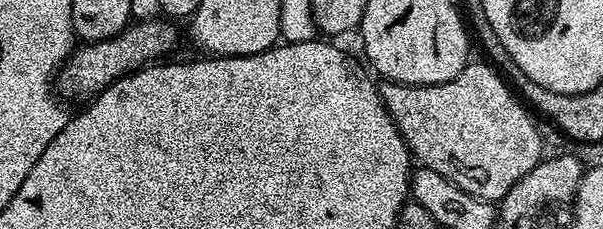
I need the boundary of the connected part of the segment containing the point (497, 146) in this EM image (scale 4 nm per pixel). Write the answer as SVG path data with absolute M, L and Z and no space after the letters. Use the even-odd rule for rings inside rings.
M467 64L459 77L439 85L405 85L383 80L380 92L383 98L394 97L390 118L396 123L415 162L432 171L440 171L440 175L474 197L498 203L504 195L508 195L508 191L512 191L521 177L528 175L528 171L532 171L532 167L543 160L544 152L542 153L542 137L530 118L531 110L522 109L523 102L515 96L511 86L500 76L499 70L486 65Z

